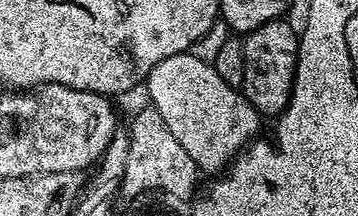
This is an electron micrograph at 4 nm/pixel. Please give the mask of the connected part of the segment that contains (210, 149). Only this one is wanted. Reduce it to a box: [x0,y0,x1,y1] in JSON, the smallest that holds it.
[144,52,261,172]

